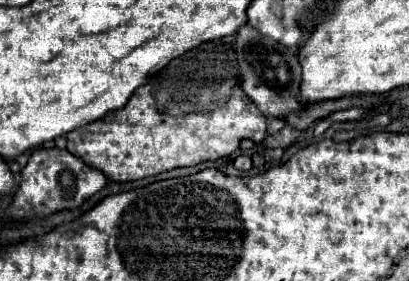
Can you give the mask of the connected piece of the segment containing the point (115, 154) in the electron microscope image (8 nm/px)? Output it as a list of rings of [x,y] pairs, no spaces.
[[[204,43],[186,51],[182,57],[170,61],[162,71],[152,75],[146,85],[138,87],[130,101],[102,119],[74,129],[66,135],[68,151],[82,157],[90,167],[100,169],[112,181],[136,181],[148,175],[158,175],[174,167],[198,165],[202,161],[214,161],[228,157],[238,151],[240,141],[252,139],[262,143],[266,137],[266,117],[256,111],[256,105],[242,91],[242,77],[236,65],[236,55],[226,43]]]

